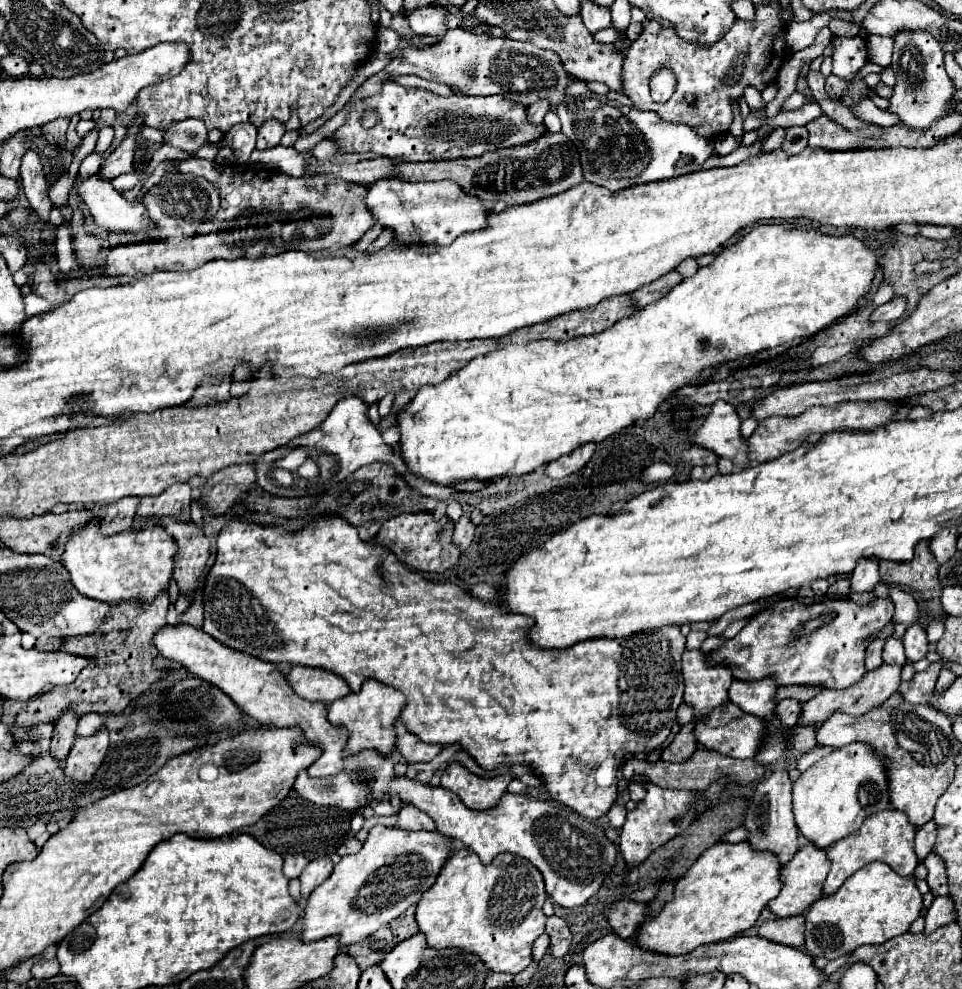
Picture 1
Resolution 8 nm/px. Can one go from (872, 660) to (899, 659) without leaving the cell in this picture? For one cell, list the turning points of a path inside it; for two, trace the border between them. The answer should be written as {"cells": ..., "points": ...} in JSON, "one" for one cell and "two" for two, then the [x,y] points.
{"cells":"two","points":[[883,664],[882,652],[886,643],[886,638]]}

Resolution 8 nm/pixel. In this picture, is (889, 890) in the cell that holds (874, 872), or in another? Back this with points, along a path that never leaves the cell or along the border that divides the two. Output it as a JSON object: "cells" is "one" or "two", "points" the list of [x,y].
{"cells":"one","points":[[883,881]]}

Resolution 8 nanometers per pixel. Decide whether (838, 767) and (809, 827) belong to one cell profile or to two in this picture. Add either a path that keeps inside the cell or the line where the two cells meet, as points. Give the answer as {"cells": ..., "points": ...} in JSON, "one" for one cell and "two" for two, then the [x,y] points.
{"cells":"one","points":[[836,797]]}

